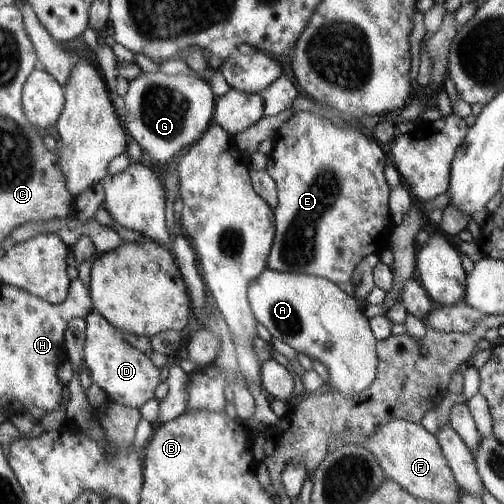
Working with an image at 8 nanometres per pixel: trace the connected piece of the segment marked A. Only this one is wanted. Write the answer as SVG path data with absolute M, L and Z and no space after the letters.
M266 267L248 287L247 297L257 322L277 339L291 346L297 353L302 352L312 360L322 362L328 369L330 380L327 385L341 395L351 397L367 389L377 375L377 338L371 331L369 320L360 310L358 300L342 292L336 284L325 278L300 273L283 273Z

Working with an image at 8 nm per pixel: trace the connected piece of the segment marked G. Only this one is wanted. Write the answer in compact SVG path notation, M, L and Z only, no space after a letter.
M140 73L128 85L125 104L126 126L132 134L132 138L138 142L141 150L146 150L156 162L168 163L174 156L181 155L192 146L208 130L213 122L215 95L206 80L192 73L178 73L167 75L166 73Z

